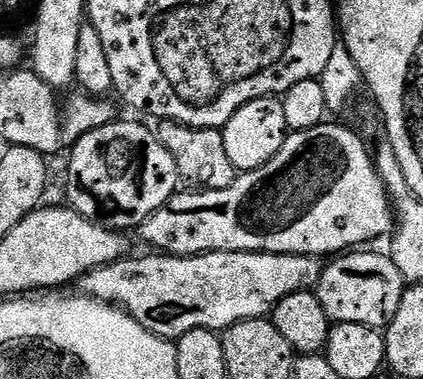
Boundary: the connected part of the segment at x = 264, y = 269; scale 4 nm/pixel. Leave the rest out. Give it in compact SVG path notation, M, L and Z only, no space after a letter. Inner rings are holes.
M207 251L205 255L148 254L152 255L140 255L137 259L125 257L119 259L116 263L107 263L90 273L86 273L78 281L79 294L84 297L99 299L102 303L110 303L127 311L128 314L134 317L134 321L138 321L138 325L142 325L150 333L169 341L182 338L186 333L190 333L190 329L210 329L217 333L223 333L229 327L233 327L235 323L241 323L247 319L263 319L271 312L272 308L278 305L278 301L282 301L282 297L290 297L290 293L313 290L316 282L322 277L325 268L325 264L314 255L271 255L265 251Z

